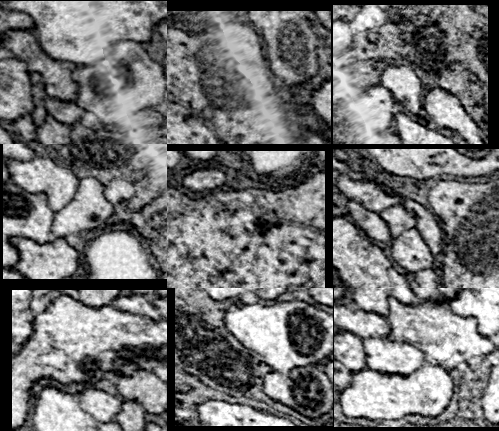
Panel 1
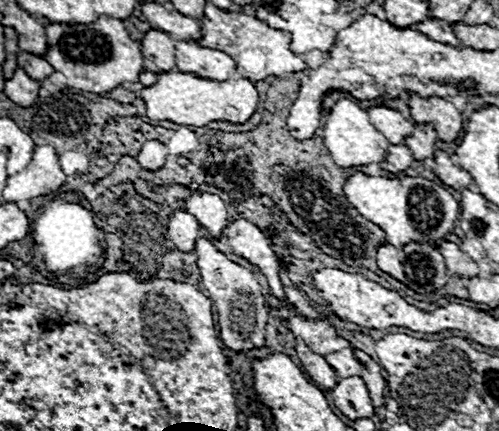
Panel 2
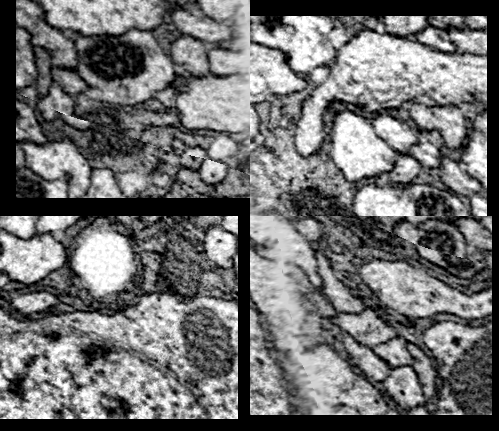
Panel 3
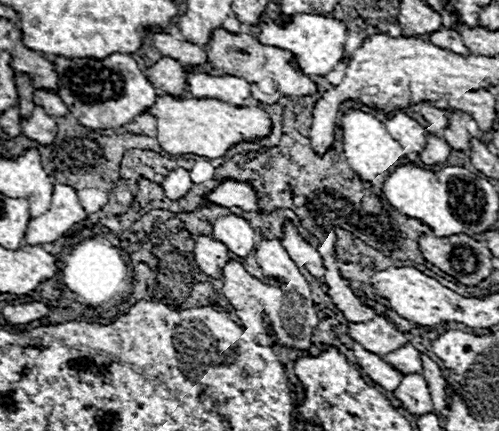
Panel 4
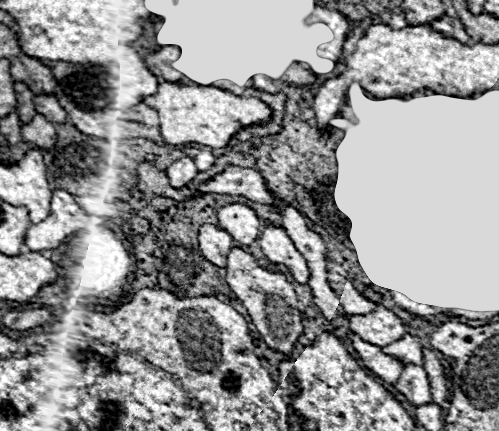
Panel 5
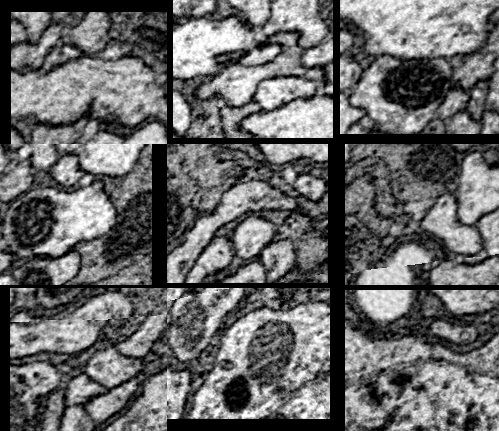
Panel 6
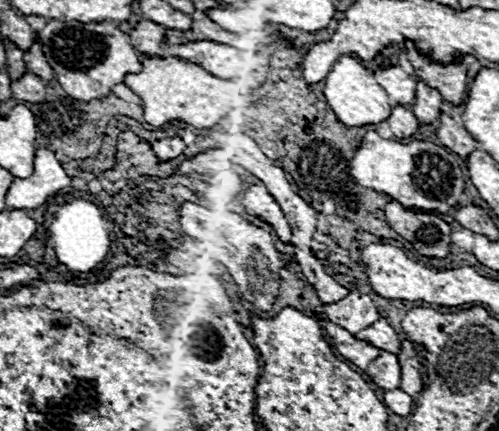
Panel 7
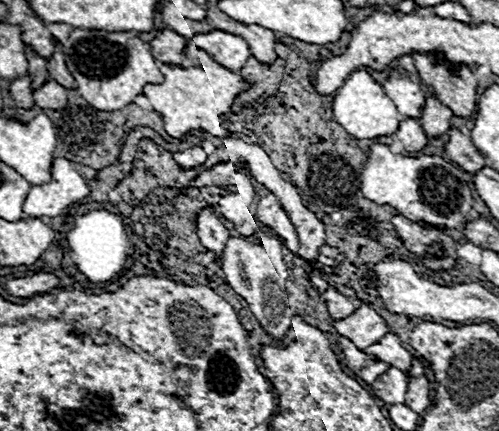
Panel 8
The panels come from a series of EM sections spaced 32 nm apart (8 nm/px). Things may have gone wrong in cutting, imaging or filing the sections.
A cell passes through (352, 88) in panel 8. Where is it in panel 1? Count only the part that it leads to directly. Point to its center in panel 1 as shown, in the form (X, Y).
(58, 419)

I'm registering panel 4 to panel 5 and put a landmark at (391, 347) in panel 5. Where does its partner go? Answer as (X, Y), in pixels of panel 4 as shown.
(393, 355)

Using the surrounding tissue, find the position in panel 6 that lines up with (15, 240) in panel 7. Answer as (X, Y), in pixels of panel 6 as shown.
(450, 294)

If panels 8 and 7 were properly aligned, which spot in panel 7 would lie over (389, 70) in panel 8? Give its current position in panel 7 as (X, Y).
(376, 54)

